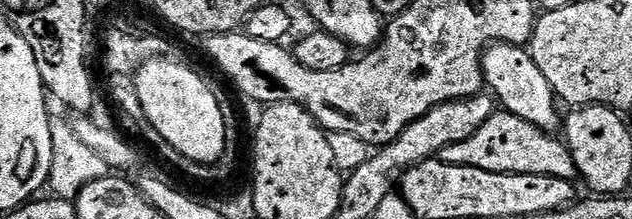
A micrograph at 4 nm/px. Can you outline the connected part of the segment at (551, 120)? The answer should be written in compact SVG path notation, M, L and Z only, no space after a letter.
M498 41L490 44L488 48L481 54L481 71L483 81L486 86L493 88L493 93L502 101L500 103L506 110L512 113L517 113L523 119L532 122L533 125L538 125L546 131L556 130L558 128L559 117L557 121L557 105L559 106L558 98L553 92L551 83L547 81L547 75L543 75L543 71L539 71L539 67L535 63L535 59L524 48L514 47L508 41Z

